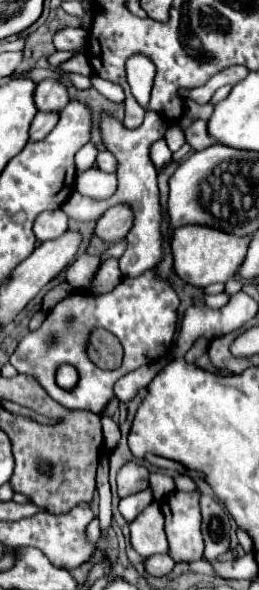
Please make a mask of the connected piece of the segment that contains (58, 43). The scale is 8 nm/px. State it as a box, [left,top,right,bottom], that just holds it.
[54,28,86,50]

